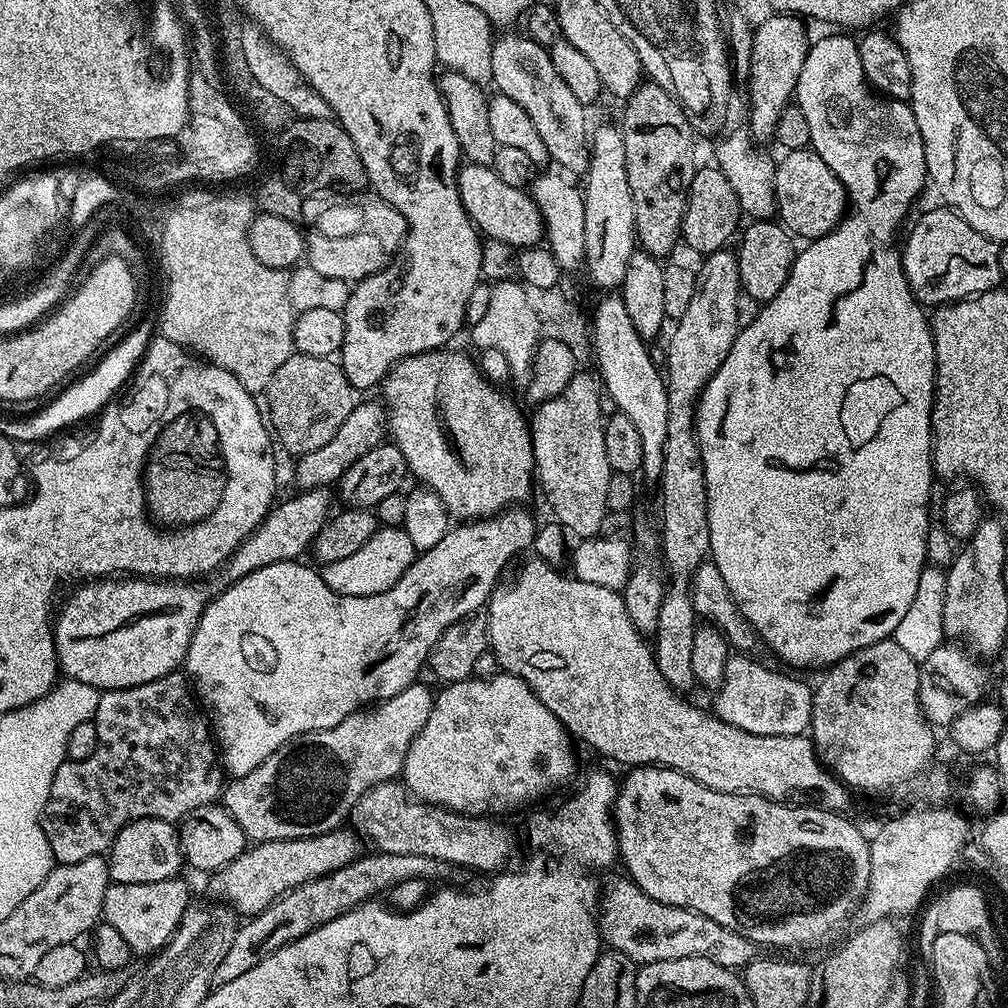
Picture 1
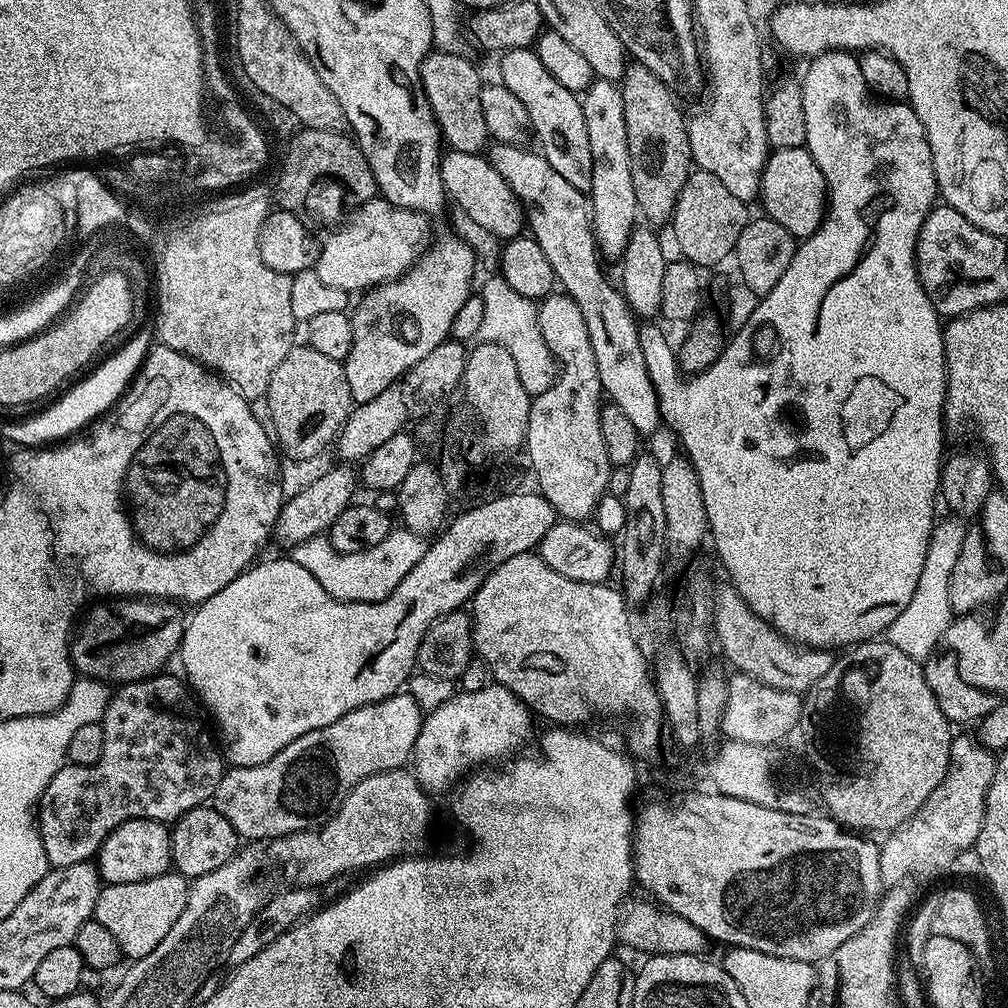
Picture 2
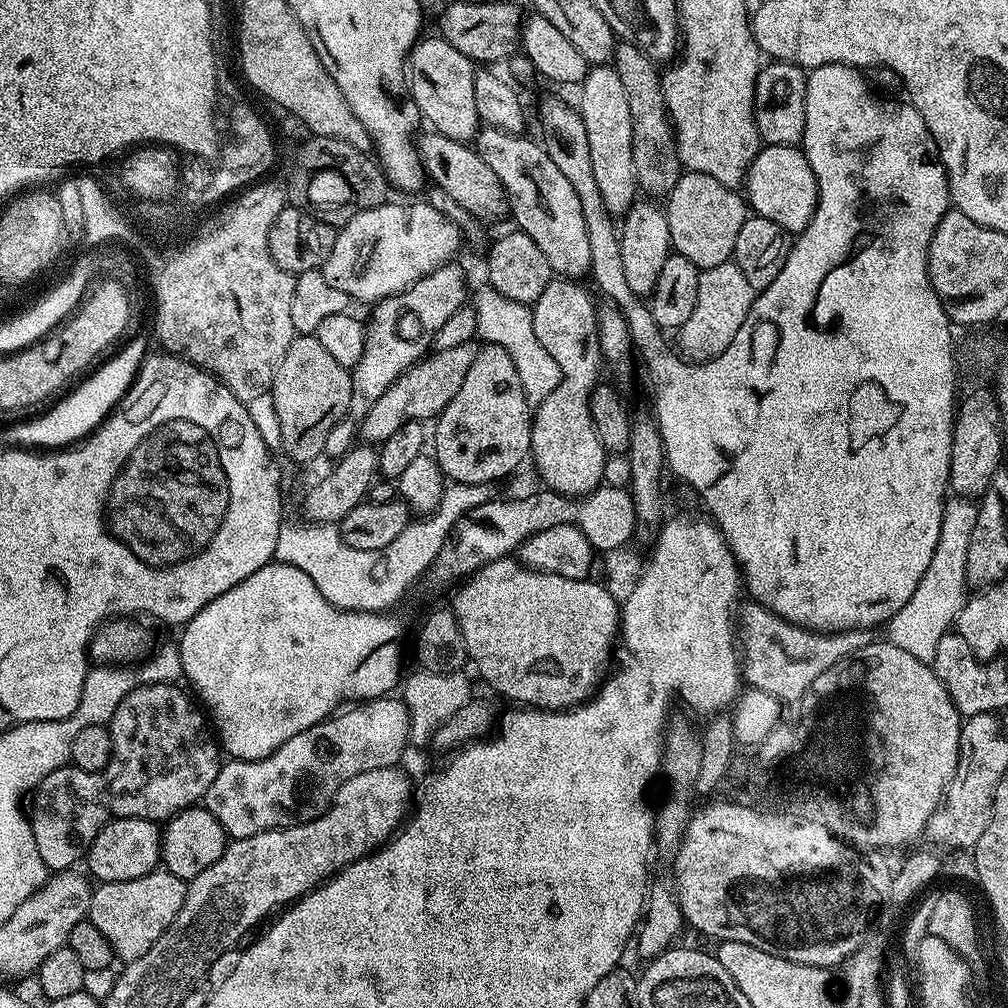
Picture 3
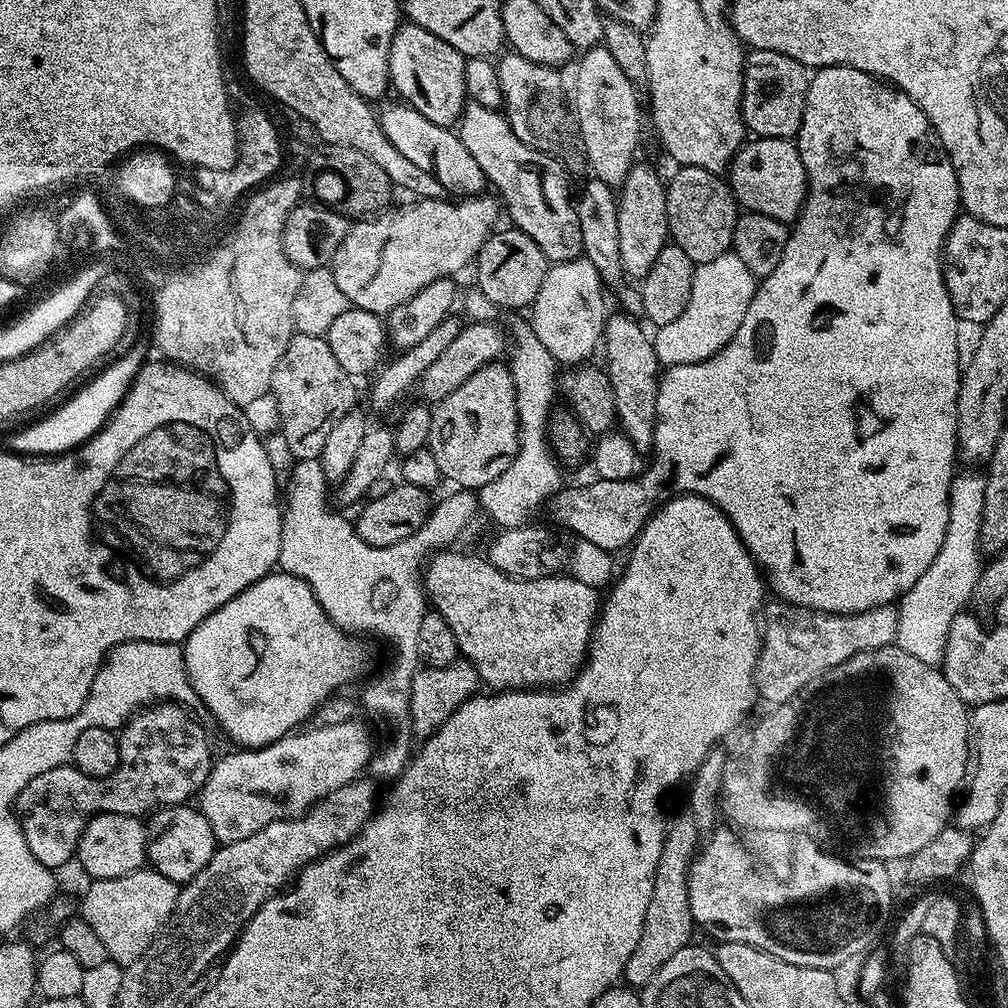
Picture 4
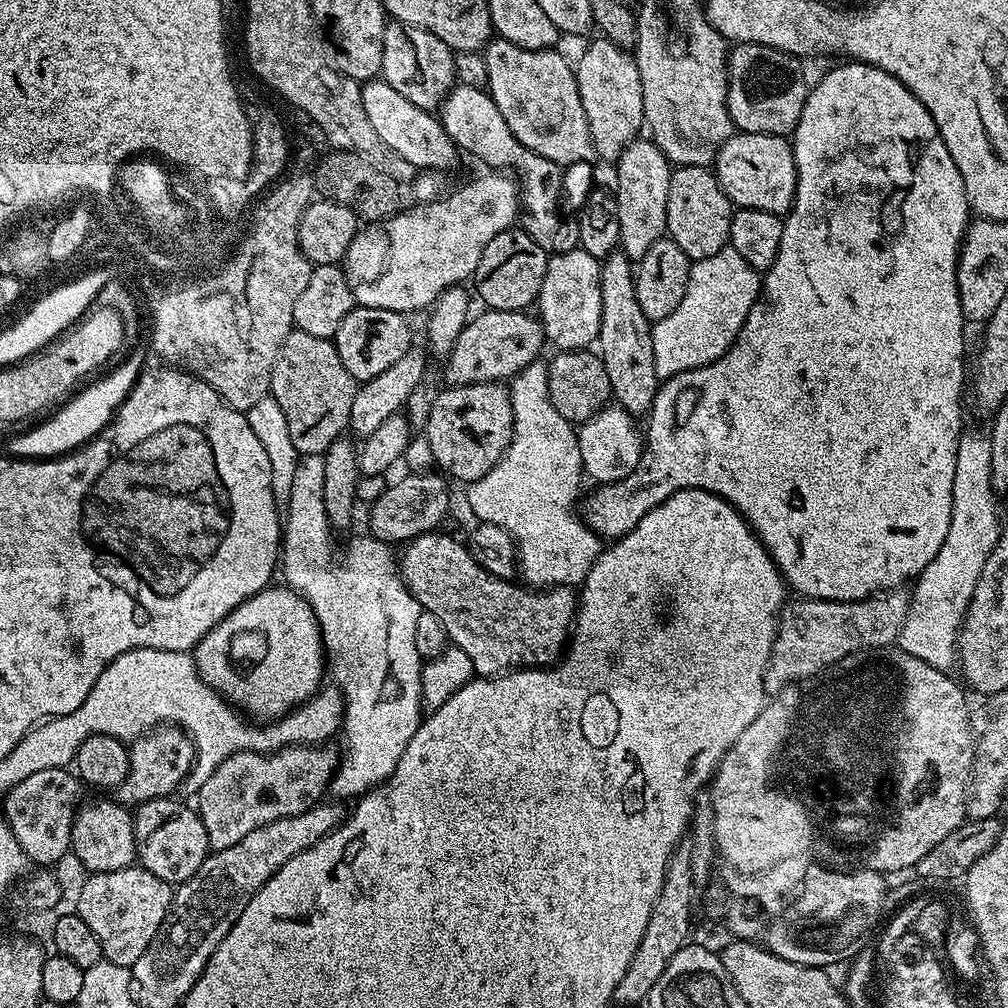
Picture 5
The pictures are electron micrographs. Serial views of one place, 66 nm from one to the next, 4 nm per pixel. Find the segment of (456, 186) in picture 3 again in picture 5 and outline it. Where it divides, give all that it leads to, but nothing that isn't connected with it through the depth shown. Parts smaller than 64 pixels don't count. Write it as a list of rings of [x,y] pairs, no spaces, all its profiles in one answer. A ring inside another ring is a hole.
[[[373,78],[360,89],[362,106],[366,106],[366,115],[374,125],[374,131],[394,154],[402,154],[406,162],[410,162],[417,170],[443,170],[456,160],[458,149],[440,123],[429,109],[414,106],[410,98],[402,98],[394,86],[390,86],[383,78]]]

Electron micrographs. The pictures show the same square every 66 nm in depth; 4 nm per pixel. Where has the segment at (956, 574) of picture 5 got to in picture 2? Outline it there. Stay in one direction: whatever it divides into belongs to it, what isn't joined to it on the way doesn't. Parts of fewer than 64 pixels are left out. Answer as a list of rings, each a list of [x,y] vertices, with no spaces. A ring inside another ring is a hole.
[[[948,514],[937,519],[932,525],[930,542],[926,550],[926,562],[922,562],[922,574],[918,578],[918,586],[914,590],[906,610],[890,622],[886,633],[888,639],[902,654],[910,654],[910,658],[925,661],[942,638],[954,619],[950,606],[950,576],[954,574],[954,562],[958,562],[958,554],[962,554],[962,542],[968,533],[965,521],[959,515]]]

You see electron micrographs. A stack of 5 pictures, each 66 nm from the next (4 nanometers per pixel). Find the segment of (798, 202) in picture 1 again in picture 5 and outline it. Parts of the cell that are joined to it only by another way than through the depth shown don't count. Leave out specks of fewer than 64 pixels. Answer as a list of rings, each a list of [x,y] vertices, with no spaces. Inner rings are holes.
[[[737,131],[716,152],[714,171],[726,198],[736,208],[766,210],[766,214],[785,217],[796,197],[796,163],[792,145],[774,134]]]

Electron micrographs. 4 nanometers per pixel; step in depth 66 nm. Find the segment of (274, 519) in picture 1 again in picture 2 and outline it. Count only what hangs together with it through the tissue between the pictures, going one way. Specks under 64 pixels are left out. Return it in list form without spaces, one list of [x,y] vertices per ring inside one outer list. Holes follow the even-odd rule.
[[[340,462],[337,465],[337,468],[322,473],[317,480],[310,481],[301,492],[296,492],[293,496],[291,493],[285,499],[276,519],[274,540],[285,546],[291,546],[306,542],[315,536],[323,536],[332,527],[334,518],[338,518],[342,510],[346,510],[354,503],[355,496],[352,495],[356,492],[356,484],[358,488],[357,469],[355,472],[352,469],[355,467],[348,462]]]

